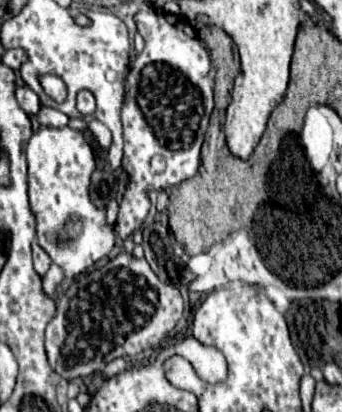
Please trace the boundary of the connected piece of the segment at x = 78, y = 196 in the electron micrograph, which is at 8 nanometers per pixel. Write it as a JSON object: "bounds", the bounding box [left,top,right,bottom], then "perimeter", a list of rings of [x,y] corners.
{"bounds":[27,126,115,278],"perimeter":[[[41,126],[27,143],[28,197],[37,218],[37,238],[55,264],[73,278],[107,256],[115,244],[113,226],[105,224],[105,210],[91,204],[87,196],[91,172],[95,170],[93,150],[79,130]]]}

